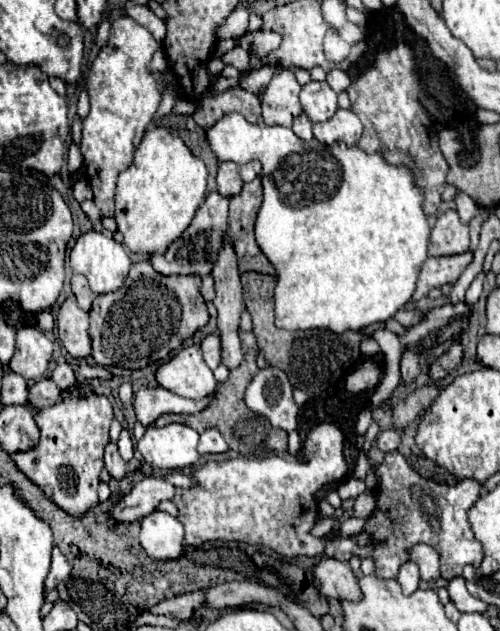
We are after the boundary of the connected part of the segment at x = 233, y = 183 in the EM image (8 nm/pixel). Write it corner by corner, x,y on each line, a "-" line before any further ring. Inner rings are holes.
222,162
218,168
218,192
222,196
234,196
242,188
242,180
238,174
238,164
234,162

